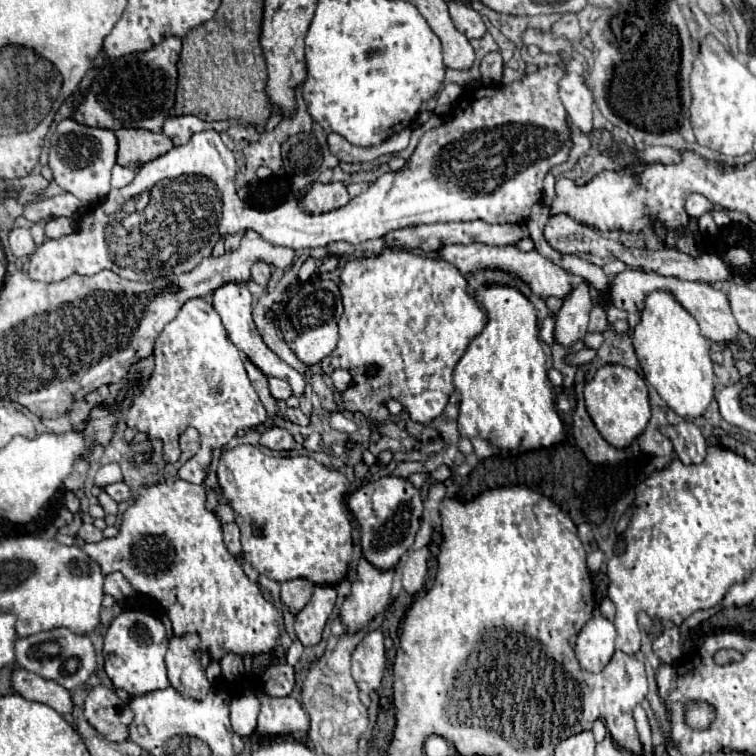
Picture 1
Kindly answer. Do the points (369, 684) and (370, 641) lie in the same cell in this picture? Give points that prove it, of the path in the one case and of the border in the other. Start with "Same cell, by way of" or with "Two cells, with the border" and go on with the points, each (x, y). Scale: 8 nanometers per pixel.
Same cell, by way of (378, 656)

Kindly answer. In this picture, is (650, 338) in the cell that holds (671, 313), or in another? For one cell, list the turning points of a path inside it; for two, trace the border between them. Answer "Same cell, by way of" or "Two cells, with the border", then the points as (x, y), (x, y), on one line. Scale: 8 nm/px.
Same cell, by way of (659, 331)

